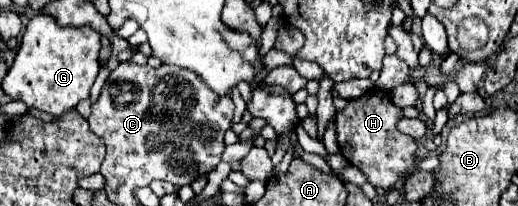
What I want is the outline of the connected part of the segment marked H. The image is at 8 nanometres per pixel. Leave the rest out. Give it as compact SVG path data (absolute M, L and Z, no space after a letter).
M372 88L360 98L348 100L346 108L336 110L336 132L338 132L338 146L342 156L356 168L360 168L372 186L380 186L390 190L400 178L406 176L410 168L416 166L416 150L418 142L412 136L404 136L396 124L402 120L402 108L392 102L390 94Z

